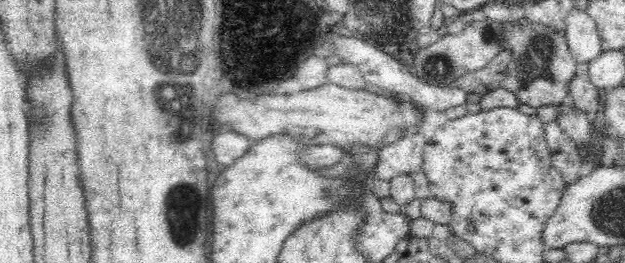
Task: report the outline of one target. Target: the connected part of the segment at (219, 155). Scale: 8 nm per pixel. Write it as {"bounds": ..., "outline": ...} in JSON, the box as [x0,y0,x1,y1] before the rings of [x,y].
{"bounds":[209,127,252,168],"outline":[[[221,127],[212,129],[209,133],[210,147],[216,156],[219,168],[230,166],[250,149],[252,141],[247,137],[235,134],[232,131],[224,131]]]}

